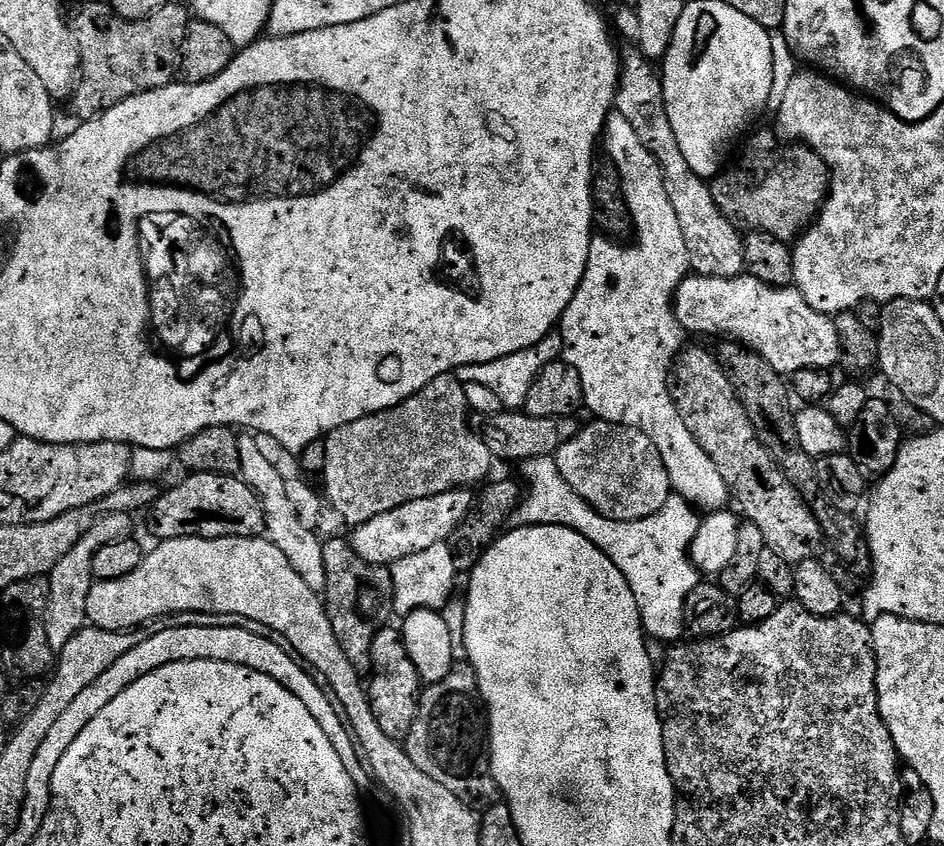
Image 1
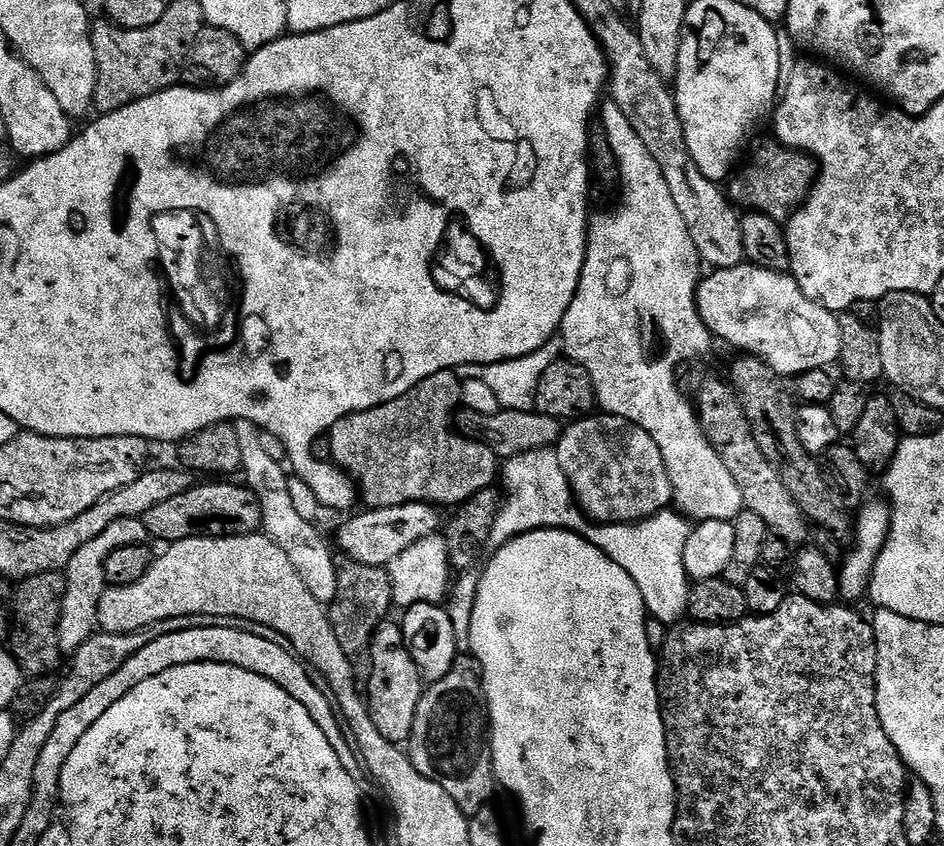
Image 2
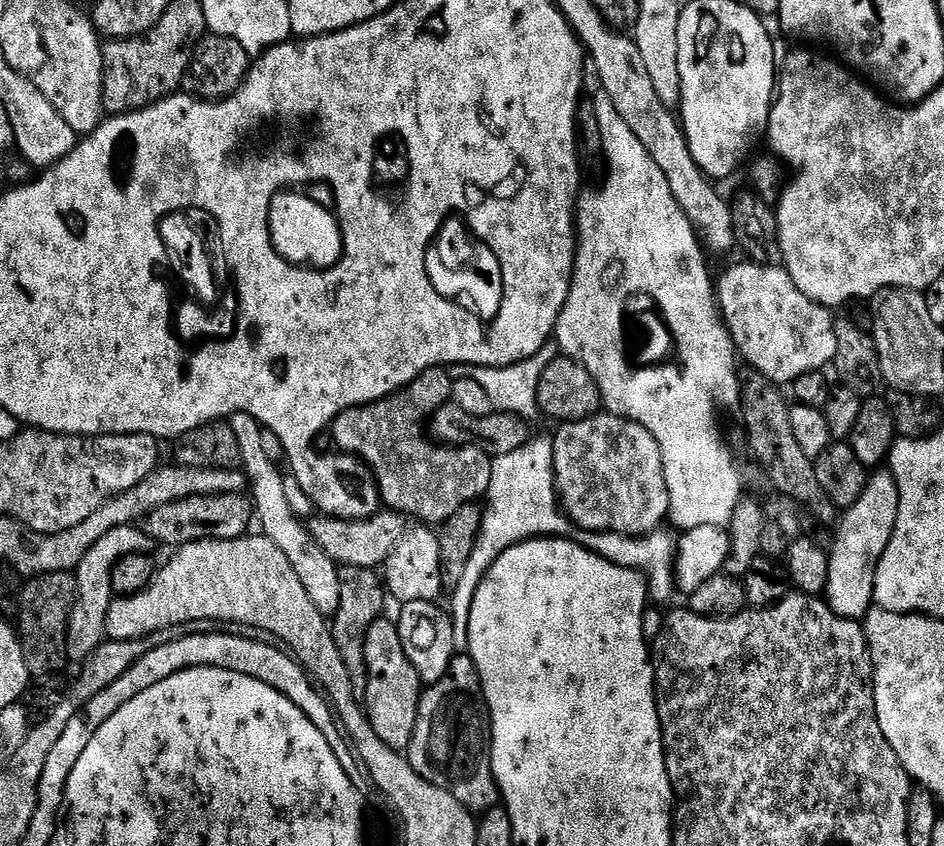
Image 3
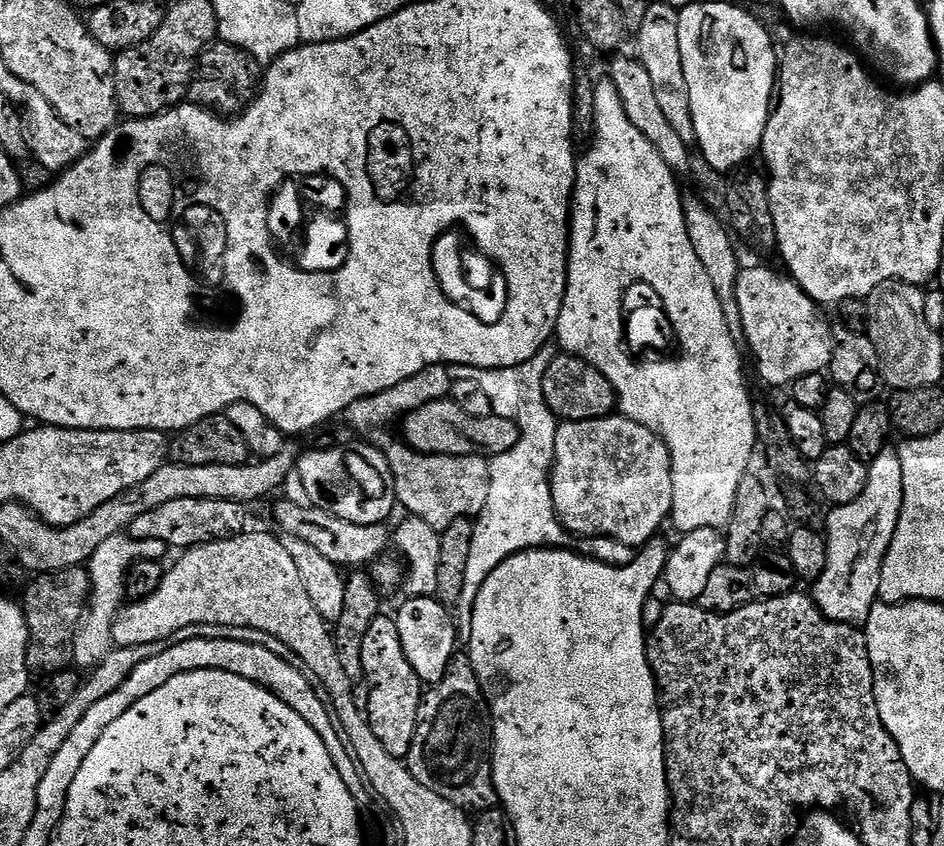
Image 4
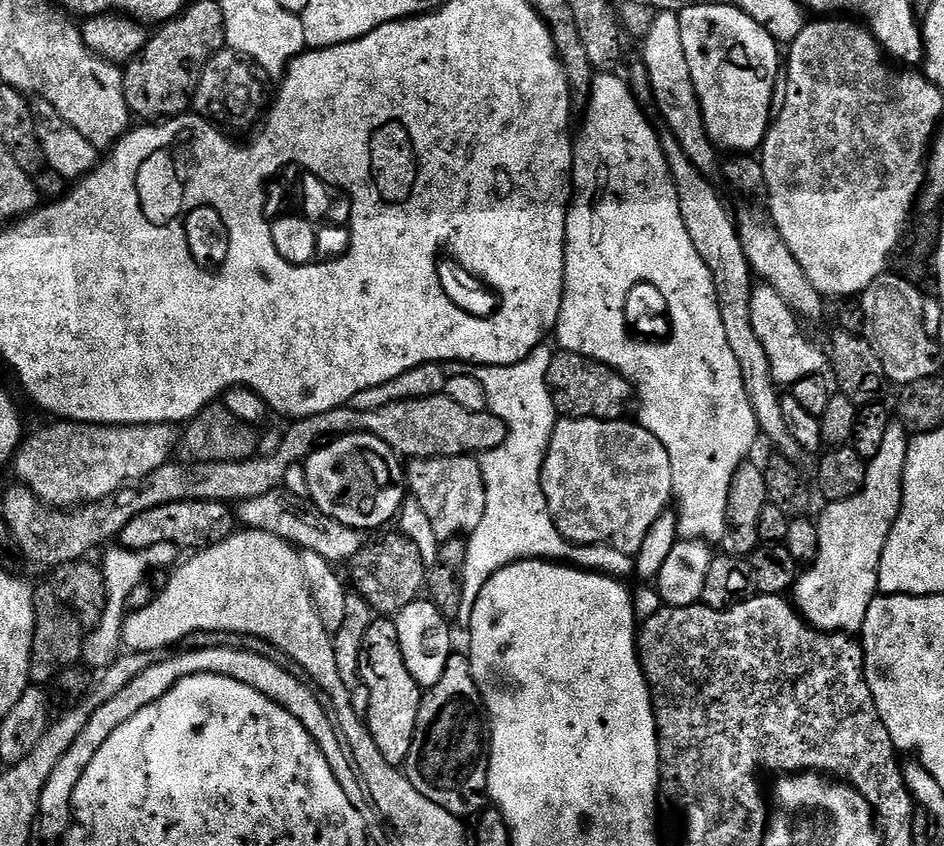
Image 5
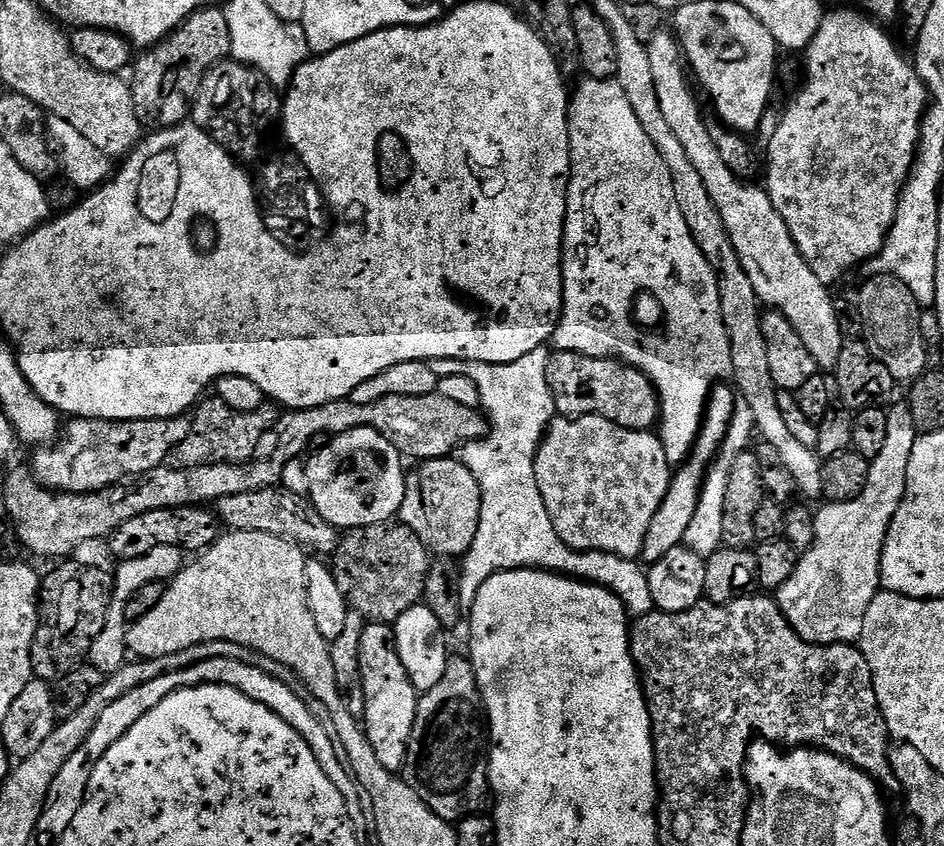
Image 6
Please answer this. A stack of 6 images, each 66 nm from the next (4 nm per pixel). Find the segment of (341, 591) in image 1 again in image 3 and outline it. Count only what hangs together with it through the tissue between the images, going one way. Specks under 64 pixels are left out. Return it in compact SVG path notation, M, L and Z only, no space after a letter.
M343 565L340 568L340 585L342 586L342 602L338 602L338 610L331 617L332 637L338 646L338 654L342 654L342 662L346 662L346 671L350 674L354 698L363 702L366 698L368 671L366 670L366 634L370 626L385 615L386 585L381 573L366 566Z

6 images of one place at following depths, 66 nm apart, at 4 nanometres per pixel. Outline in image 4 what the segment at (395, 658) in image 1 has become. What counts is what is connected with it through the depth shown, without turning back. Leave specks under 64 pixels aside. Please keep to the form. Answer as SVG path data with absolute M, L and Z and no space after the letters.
M391 615L376 616L366 629L362 638L362 670L363 683L368 690L366 715L370 730L374 730L374 738L382 742L386 754L390 754L395 760L404 760L412 749L418 726L422 682L414 666L410 666L406 650L402 650L402 634L398 634L398 626Z

